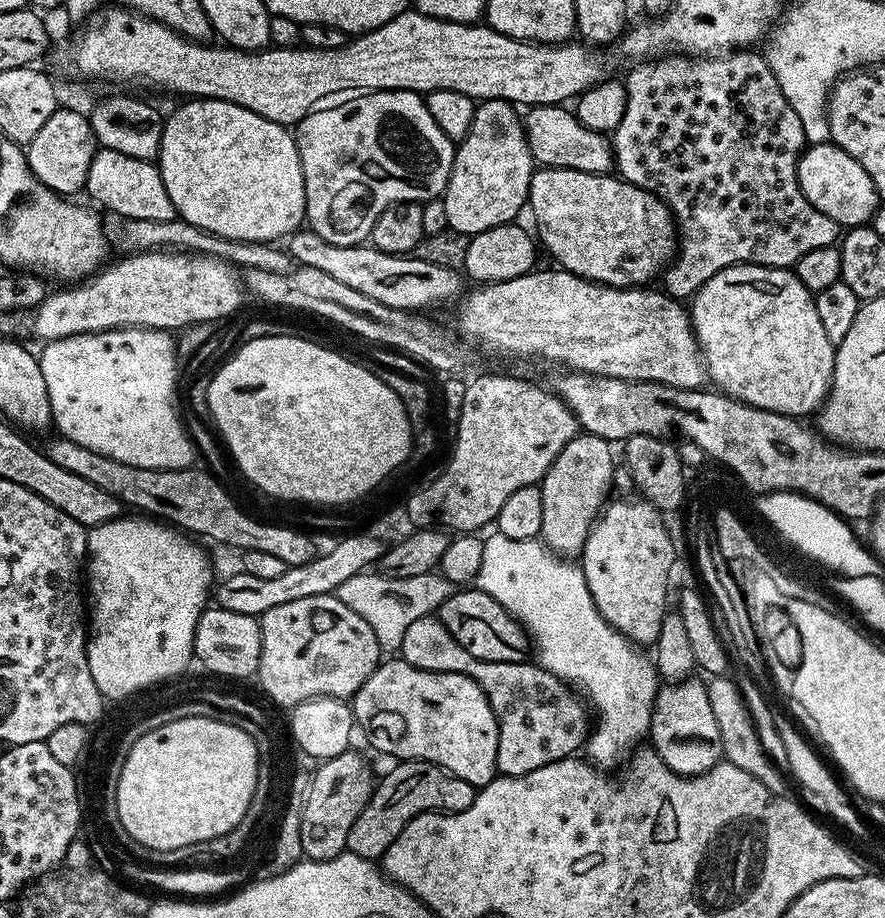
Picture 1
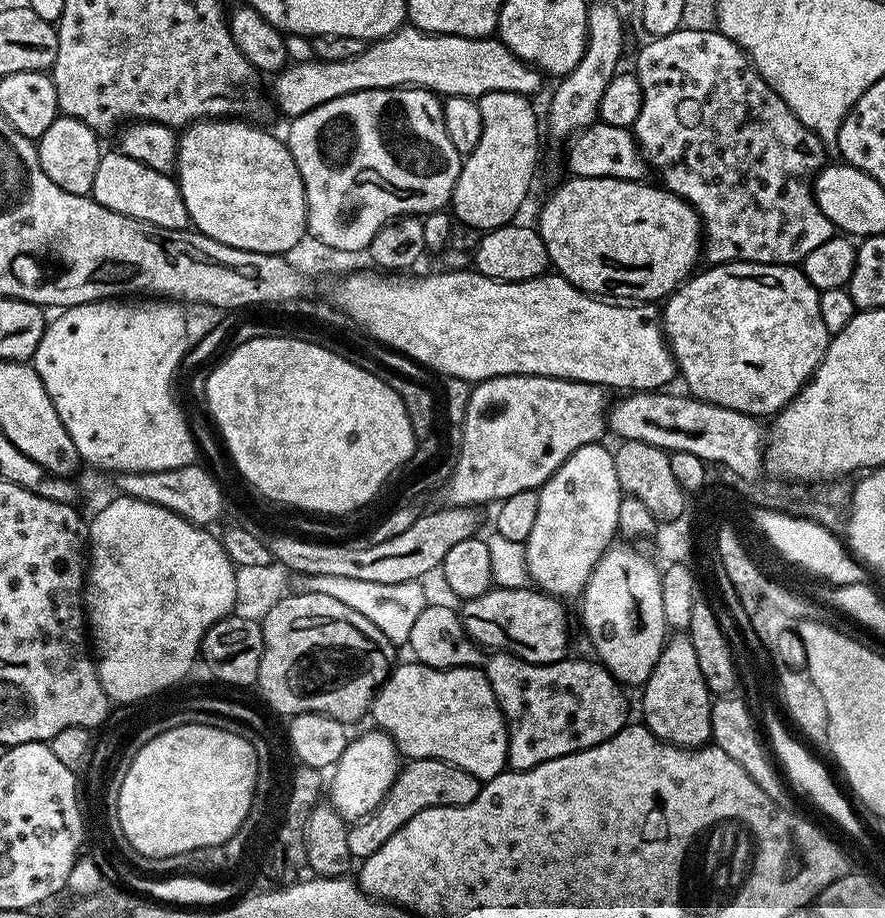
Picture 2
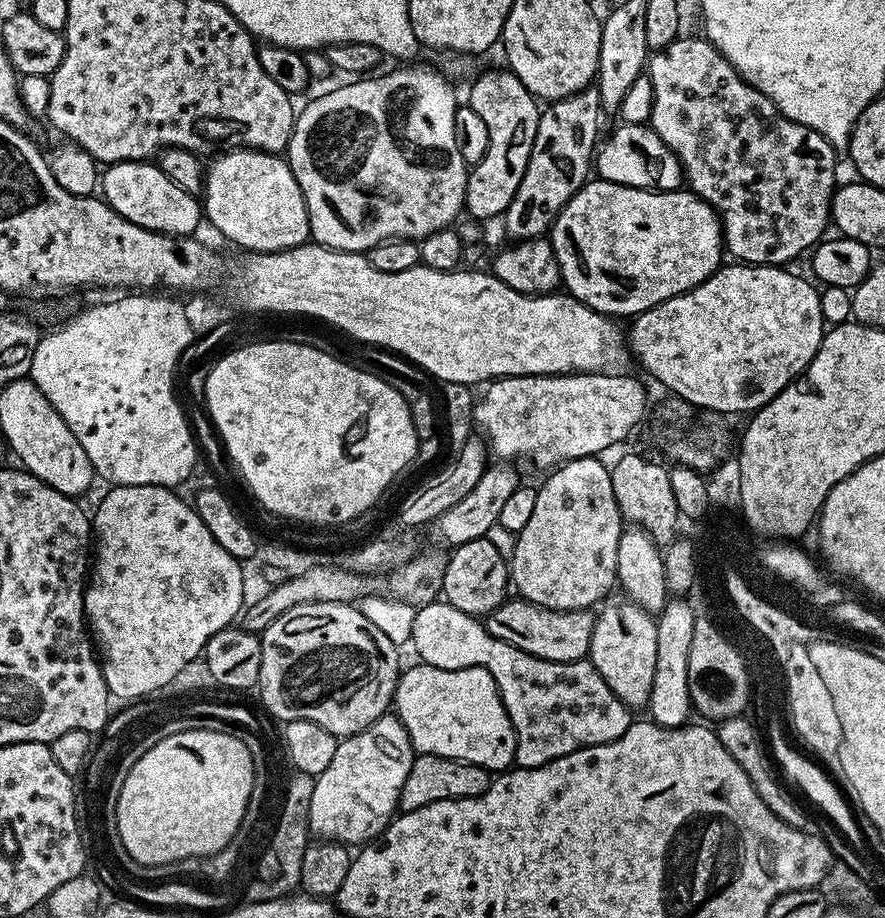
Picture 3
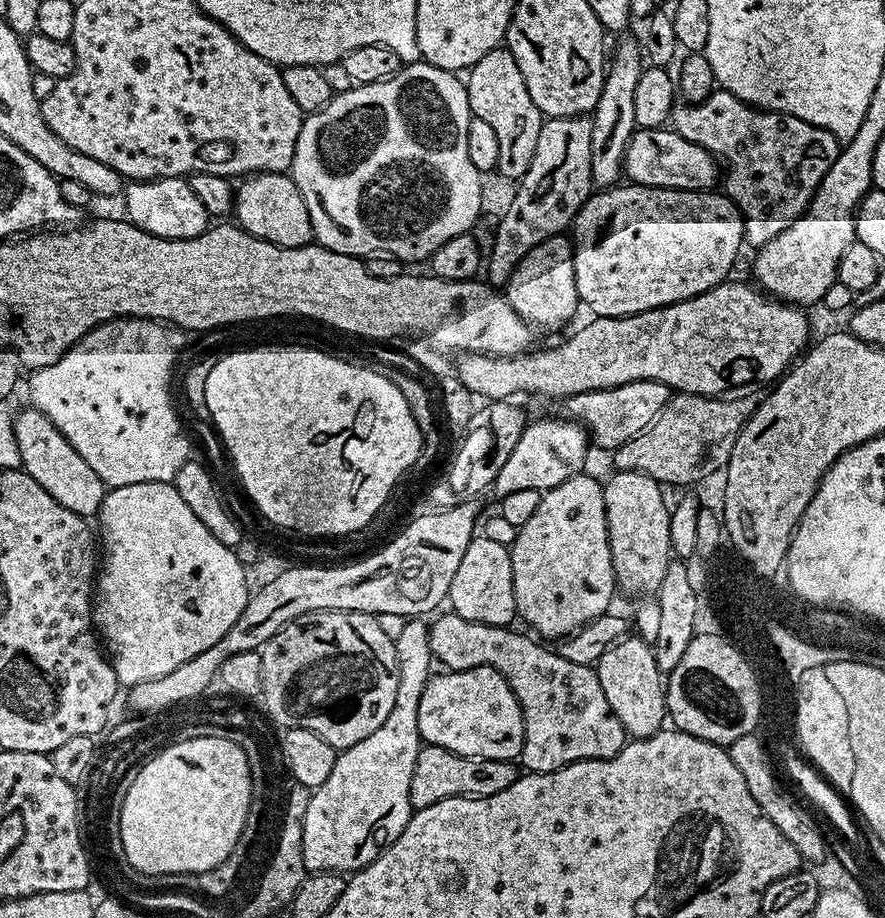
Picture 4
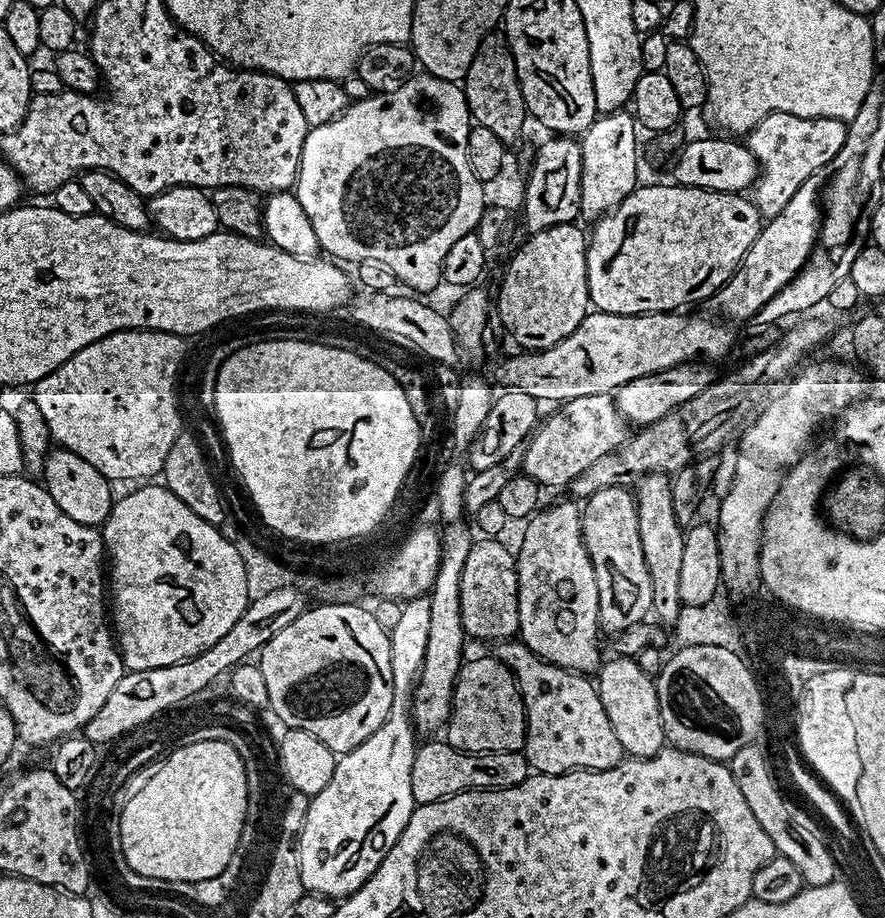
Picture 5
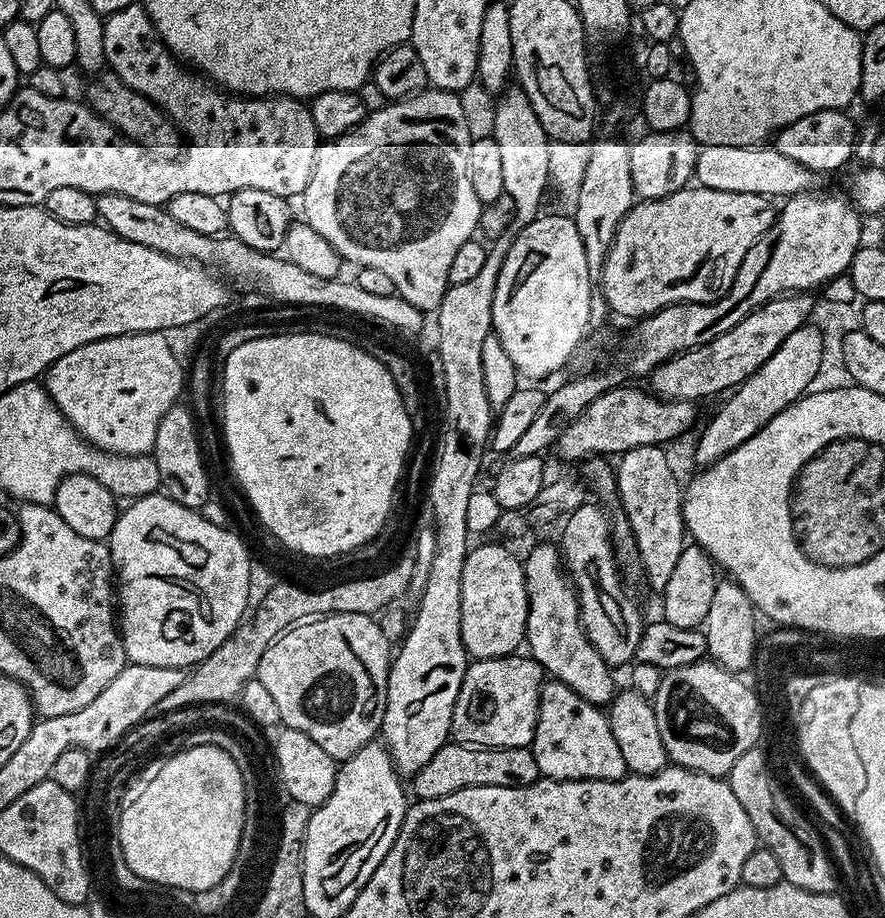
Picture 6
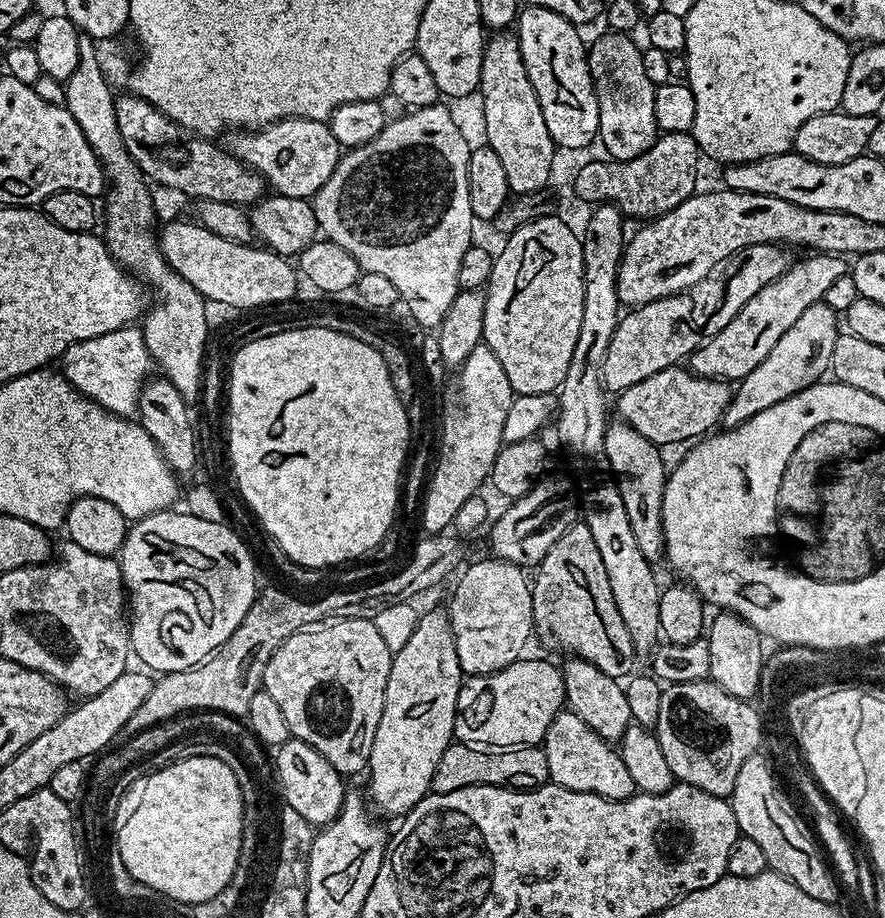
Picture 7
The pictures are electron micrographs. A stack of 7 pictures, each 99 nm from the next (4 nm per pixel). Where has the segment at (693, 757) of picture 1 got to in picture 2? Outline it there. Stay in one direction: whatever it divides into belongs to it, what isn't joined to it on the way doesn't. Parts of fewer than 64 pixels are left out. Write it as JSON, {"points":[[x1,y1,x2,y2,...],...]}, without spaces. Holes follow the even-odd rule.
{"points":[[669,635,658,662,654,662,654,670,650,670,650,678,642,685,642,692,642,722,659,740,691,749,705,747,711,741,714,696,708,691,706,678,702,678,698,653,688,635]]}

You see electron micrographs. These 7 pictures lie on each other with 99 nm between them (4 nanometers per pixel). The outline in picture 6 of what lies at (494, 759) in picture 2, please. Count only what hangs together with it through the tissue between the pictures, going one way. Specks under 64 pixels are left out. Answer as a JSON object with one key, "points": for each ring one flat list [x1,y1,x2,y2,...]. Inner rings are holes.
{"points":[[513,654,489,660,473,659,462,678,462,690,454,702,451,739,474,748,527,748,538,722,540,690,546,673,531,655]]}

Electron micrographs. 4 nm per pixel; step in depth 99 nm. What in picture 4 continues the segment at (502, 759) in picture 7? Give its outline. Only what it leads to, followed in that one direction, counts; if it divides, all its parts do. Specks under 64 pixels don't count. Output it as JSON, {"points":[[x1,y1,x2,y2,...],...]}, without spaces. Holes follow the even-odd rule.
{"points":[[424,744,418,754,418,762,414,762,414,774,410,777,410,794,408,797,413,809,418,809,434,806,434,802,455,796,493,796,502,790,506,790,506,786,514,783,518,775,518,768,515,767,517,768,517,765,510,760,495,760,481,756,459,756,442,746]]}

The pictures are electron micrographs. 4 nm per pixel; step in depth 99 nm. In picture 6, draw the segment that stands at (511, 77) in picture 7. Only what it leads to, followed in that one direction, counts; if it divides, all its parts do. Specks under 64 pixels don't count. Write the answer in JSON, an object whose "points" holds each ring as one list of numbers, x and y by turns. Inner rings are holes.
{"points":[[512,86,499,97,496,113,492,116,490,135,502,149,502,182,504,195,514,202,516,217,512,220,512,228,519,230,530,226,536,217,541,215,540,203,544,200,544,191,549,185,549,141,542,122,538,122,538,114,534,114,534,106,530,106,530,98,519,86]]}

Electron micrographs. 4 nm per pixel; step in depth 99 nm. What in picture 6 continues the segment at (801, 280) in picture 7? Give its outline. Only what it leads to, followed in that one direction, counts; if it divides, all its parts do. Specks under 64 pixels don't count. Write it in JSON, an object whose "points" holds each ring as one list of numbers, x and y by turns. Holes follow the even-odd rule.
{"points":[[785,294,774,300,768,300,753,310,749,316,742,318,742,322,738,322,730,330,718,334,718,338,705,344,699,344,689,352,682,352,678,356,673,356,671,360,662,362,650,374,651,391,661,400,700,402,703,396,716,396,719,392,727,393,729,390,735,389,743,384,746,378,750,378,750,374,757,372,768,361,770,354,774,354,774,350,778,350,778,346,782,346,782,342,786,342,786,338,790,338,790,334,794,334,794,330,809,323,814,303,813,297,810,297,811,295,808,294]]}

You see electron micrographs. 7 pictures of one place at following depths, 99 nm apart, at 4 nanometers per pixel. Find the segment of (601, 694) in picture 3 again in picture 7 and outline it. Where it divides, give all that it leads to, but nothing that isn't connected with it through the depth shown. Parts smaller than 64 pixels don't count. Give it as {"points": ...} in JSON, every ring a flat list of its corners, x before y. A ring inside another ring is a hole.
{"points":[[571,710,558,713,550,730,544,735,542,747,546,754,548,779,553,784,611,800,625,800,636,792,634,778,630,778,630,770,626,770,626,762,622,762,619,751,594,729,586,726,586,722,582,722,582,718]]}

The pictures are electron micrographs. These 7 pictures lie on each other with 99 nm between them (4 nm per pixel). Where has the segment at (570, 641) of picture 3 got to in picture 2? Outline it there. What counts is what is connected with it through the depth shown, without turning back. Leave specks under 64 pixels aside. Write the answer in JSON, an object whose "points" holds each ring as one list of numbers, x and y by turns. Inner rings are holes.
{"points":[[531,587,497,588,478,594,478,598,470,598,459,605,458,615,464,627,464,633,479,644,481,649,492,652,508,652,531,664,553,664,565,659,568,652,568,612,560,604,561,601]]}

